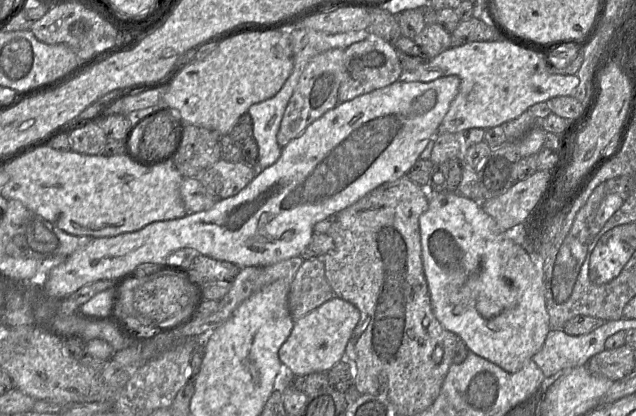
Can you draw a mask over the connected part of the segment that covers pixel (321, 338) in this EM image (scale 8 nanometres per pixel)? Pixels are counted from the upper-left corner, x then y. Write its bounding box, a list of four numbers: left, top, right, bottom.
[280,297,360,376]

